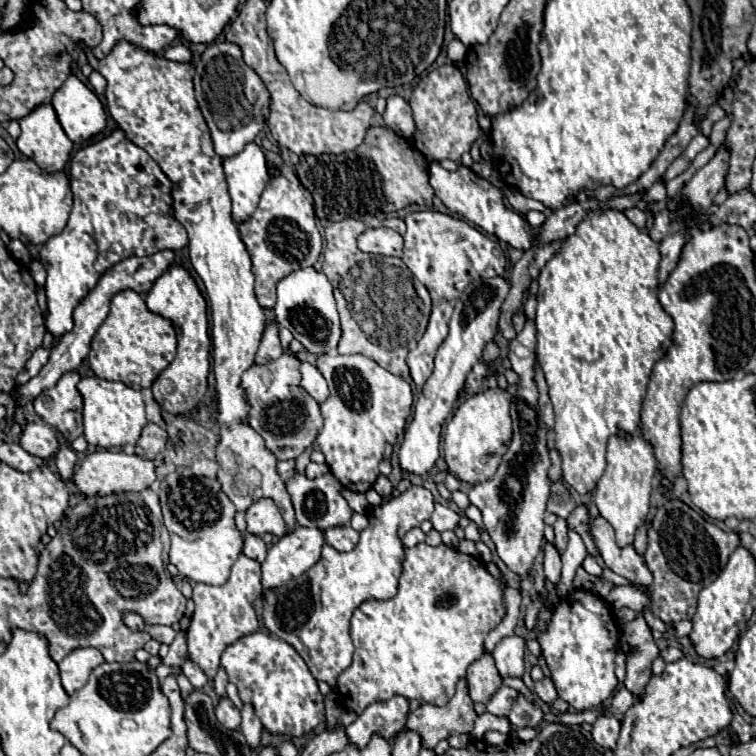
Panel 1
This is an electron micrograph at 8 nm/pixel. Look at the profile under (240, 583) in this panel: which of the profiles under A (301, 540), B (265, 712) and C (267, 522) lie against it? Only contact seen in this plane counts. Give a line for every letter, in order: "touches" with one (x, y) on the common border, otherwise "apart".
A: touches (260, 579)
B: touches (235, 642)
C: apart

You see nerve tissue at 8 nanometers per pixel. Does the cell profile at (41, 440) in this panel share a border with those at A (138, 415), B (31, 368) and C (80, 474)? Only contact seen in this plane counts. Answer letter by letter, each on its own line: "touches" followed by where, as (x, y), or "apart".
A: apart
B: apart
C: apart

